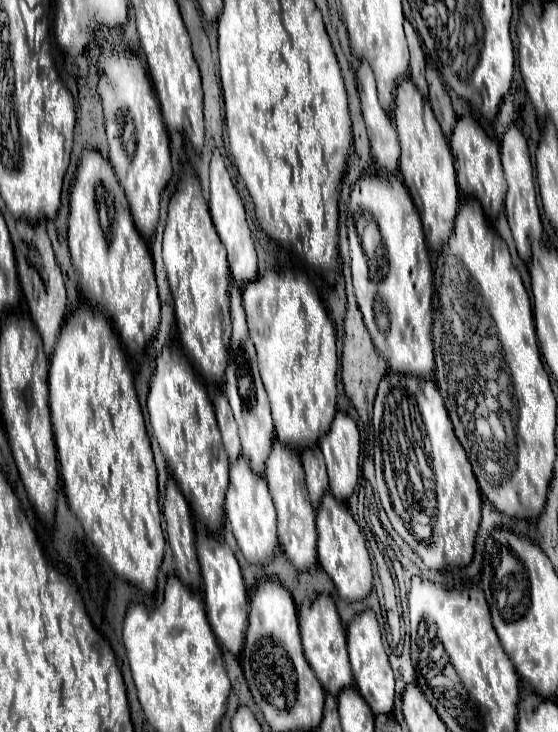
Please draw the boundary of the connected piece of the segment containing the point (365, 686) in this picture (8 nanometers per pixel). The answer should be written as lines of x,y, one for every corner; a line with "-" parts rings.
364,610
350,620
348,654
350,654
354,682
358,686
358,692
362,694
362,698
368,702
368,706
374,710
374,714
390,714
392,704
394,704
394,674
392,674
388,654
382,644
382,632
380,632
374,610

